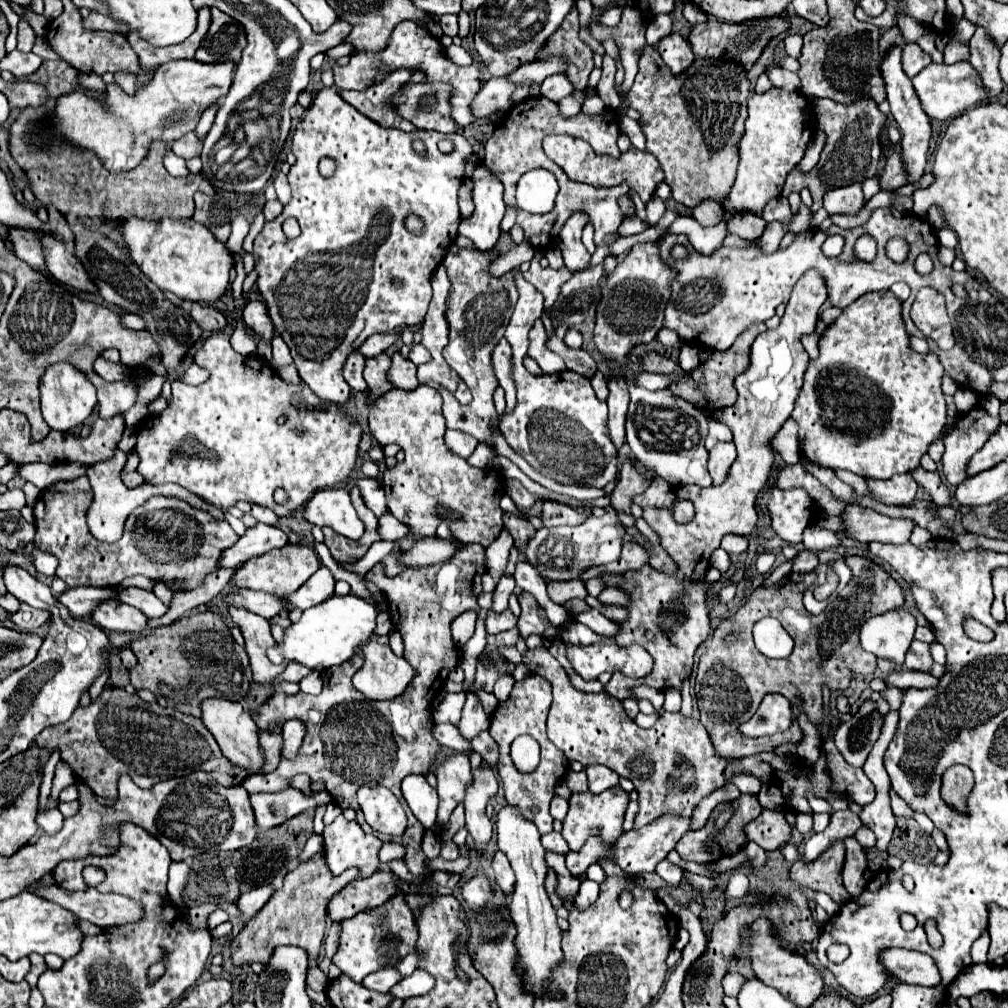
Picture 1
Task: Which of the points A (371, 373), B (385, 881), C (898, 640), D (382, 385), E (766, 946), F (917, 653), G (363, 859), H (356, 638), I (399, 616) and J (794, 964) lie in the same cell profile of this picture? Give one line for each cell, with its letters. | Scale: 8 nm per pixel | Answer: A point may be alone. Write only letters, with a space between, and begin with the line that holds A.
A D
B
C
E J
F
G
H
I

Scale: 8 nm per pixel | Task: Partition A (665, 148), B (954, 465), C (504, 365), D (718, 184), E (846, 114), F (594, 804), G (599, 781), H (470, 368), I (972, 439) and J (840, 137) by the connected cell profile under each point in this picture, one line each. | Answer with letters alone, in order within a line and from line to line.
A D
B I
C
E J
F
G
H

